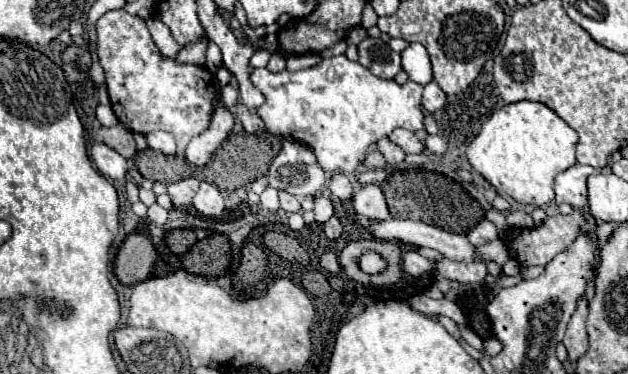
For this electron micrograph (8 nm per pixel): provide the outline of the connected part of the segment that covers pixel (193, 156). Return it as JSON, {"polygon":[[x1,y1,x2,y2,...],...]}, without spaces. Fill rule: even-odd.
{"polygon":[[218,107,212,115,210,127,188,143,186,159,198,167,204,167,214,155,214,151,228,139,228,135,232,133,232,127,234,127,232,111,226,107]]}

